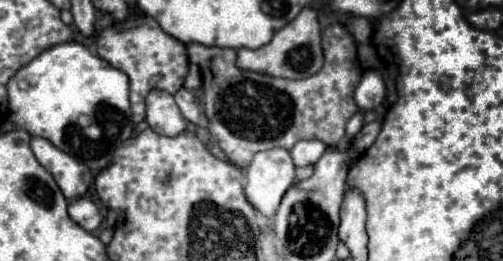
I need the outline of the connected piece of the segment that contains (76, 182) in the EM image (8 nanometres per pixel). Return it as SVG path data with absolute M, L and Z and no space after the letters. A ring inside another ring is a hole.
M34 136L34 142L30 142L30 146L32 146L36 160L54 176L56 184L60 186L62 194L68 200L80 198L88 190L88 186L92 182L92 174L88 170L88 166L80 164L78 160L74 160L66 152L58 150L46 138Z

